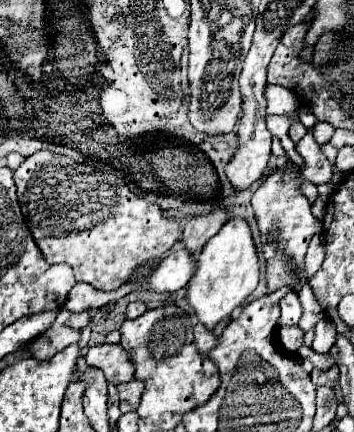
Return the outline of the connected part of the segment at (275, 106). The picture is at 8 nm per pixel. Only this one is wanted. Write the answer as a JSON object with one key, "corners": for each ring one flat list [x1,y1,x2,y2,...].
{"corners":[[267,84,267,116,293,116,299,108,297,96,279,84]]}

